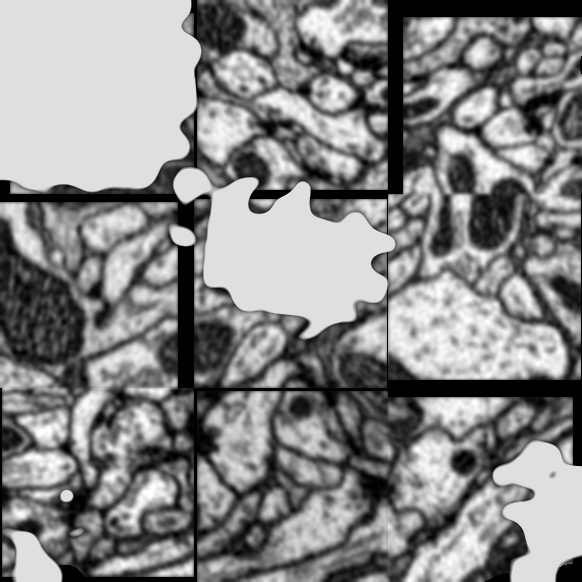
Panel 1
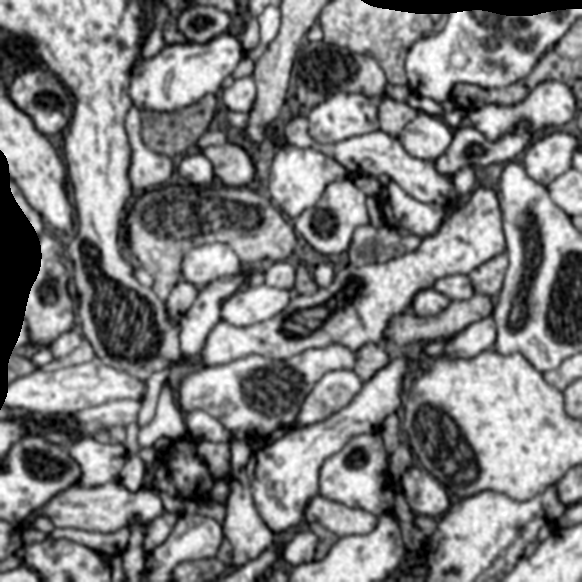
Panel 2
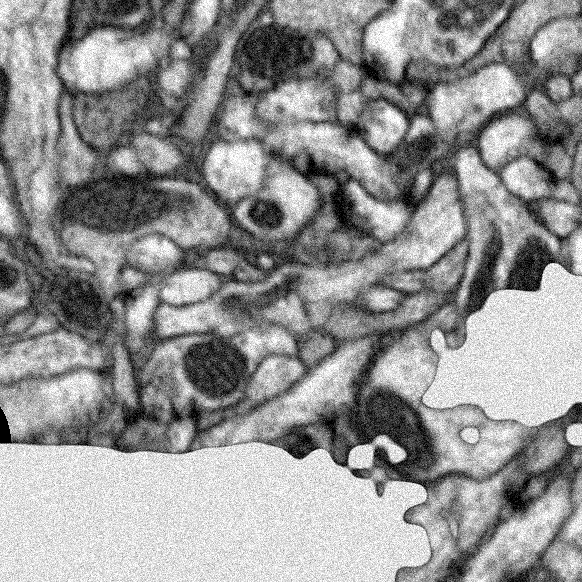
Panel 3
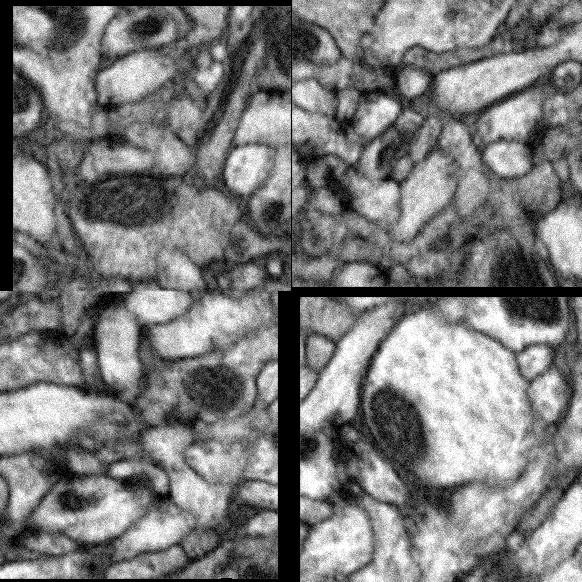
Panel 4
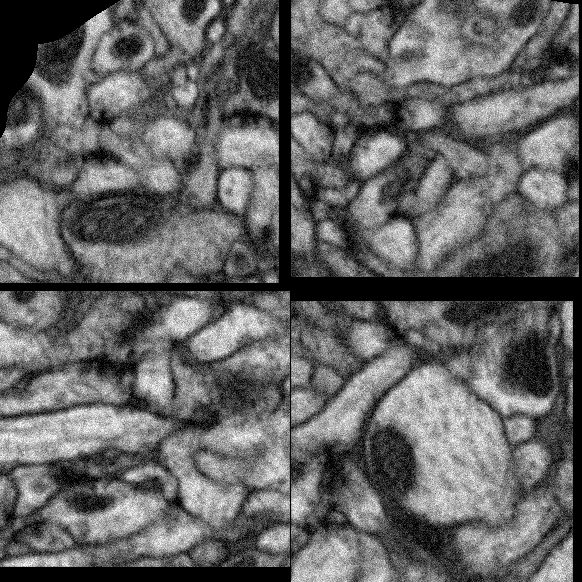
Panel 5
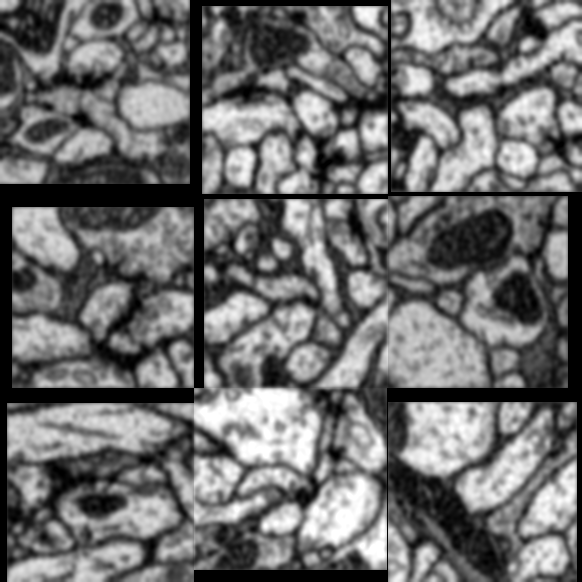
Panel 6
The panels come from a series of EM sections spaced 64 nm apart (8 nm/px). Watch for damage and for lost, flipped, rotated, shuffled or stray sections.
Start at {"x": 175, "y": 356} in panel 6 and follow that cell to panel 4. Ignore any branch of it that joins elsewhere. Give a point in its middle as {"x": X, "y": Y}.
{"x": 161, "y": 397}

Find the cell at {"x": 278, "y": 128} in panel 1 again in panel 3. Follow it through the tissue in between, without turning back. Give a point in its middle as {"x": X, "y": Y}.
{"x": 328, "y": 185}

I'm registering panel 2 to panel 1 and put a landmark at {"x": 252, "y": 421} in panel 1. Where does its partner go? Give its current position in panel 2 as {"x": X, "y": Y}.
{"x": 304, "y": 469}

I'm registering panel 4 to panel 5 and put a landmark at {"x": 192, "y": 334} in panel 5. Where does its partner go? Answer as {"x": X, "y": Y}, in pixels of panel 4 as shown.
{"x": 159, "y": 323}

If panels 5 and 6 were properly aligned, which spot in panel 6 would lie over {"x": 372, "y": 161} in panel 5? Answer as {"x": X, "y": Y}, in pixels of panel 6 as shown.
{"x": 377, "y": 136}

